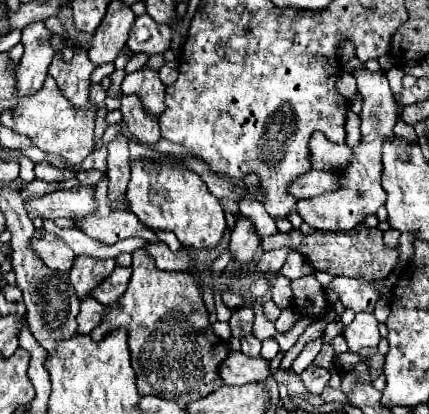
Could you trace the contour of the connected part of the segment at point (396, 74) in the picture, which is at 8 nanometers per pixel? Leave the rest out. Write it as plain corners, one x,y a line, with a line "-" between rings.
392,67
386,71
386,77
390,81
390,89
392,89
392,95
394,99
400,97
400,91
402,91
402,77
404,77
404,71
400,67

